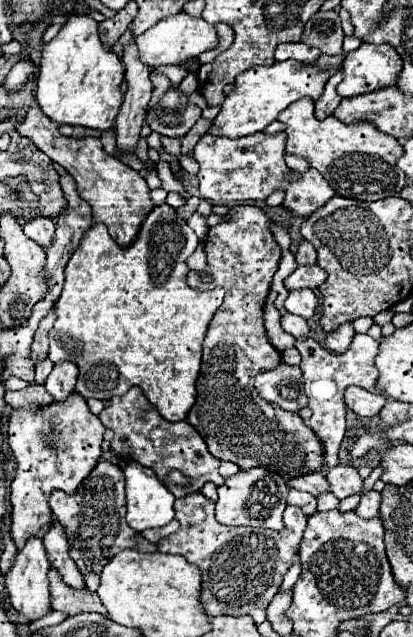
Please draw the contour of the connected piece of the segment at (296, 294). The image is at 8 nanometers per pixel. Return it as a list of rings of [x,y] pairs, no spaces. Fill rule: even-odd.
[[[300,288],[300,290],[290,290],[290,294],[284,302],[284,308],[302,318],[310,318],[316,312],[316,304],[318,304],[316,294],[308,288]]]

